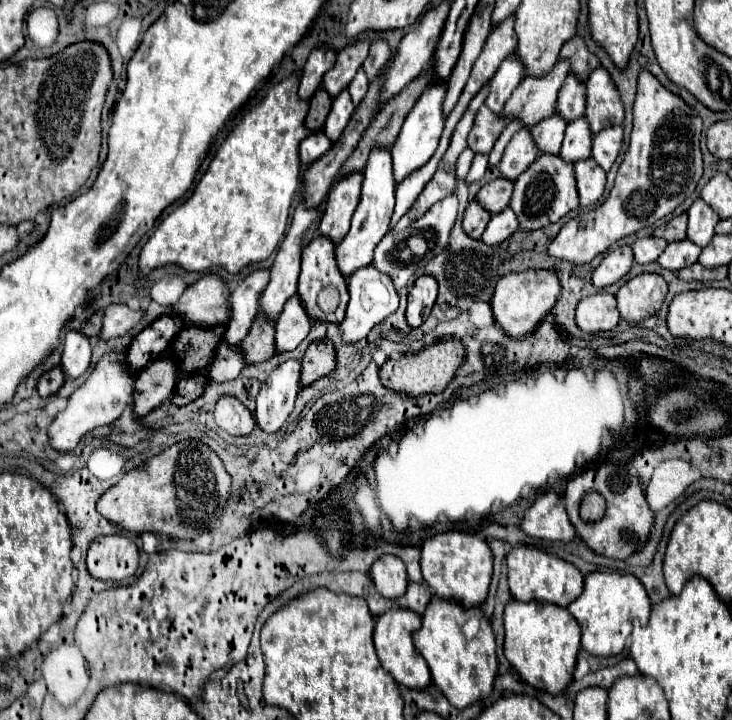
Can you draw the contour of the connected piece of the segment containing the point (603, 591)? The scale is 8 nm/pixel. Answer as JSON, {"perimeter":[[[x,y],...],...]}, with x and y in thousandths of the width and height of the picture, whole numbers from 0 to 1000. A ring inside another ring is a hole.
{"perimeter":[[[807,794],[799,800],[796,825],[775,842],[775,847],[788,858],[794,869],[794,897],[813,911],[840,911],[851,903],[865,861],[887,861],[889,836],[873,803],[865,797],[835,797],[835,794]]]}

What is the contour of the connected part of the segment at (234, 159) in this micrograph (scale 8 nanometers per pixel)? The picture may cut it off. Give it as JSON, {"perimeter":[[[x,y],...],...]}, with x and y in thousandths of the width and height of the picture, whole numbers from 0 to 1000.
{"perimeter":[[[403,100],[373,119],[365,133],[332,161],[329,172],[318,178],[261,275],[231,294],[195,342],[190,356],[193,381],[231,364],[258,378],[305,372],[321,381],[332,369],[370,356],[387,331],[398,278],[408,261],[408,200],[422,189],[417,175],[422,142],[406,131],[408,111],[411,103]]]}

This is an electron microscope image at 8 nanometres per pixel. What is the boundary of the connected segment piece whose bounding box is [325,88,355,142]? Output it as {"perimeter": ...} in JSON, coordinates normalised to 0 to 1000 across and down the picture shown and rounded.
{"perimeter":[[[471,122],[463,133],[455,136],[455,150],[452,150],[447,169],[444,169],[444,186],[449,186],[449,192],[455,197],[460,197],[466,192],[469,181],[474,178],[474,169],[480,167],[482,153],[485,153],[485,147],[482,147],[482,139],[480,139],[480,131]]]}

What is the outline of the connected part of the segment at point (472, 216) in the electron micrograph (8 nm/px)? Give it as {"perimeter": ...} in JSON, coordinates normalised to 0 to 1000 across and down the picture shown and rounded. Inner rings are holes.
{"perimeter":[[[646,278],[635,292],[633,314],[643,331],[657,331],[668,306],[671,306],[671,294],[665,289],[660,289],[652,278]]]}

